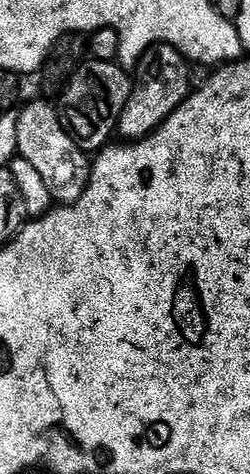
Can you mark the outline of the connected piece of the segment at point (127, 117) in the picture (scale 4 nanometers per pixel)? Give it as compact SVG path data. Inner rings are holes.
M159 43L143 54L133 74L135 78L129 98L117 122L124 141L139 141L158 130L161 123L193 93L190 69L192 70L192 67L186 56L171 45Z

